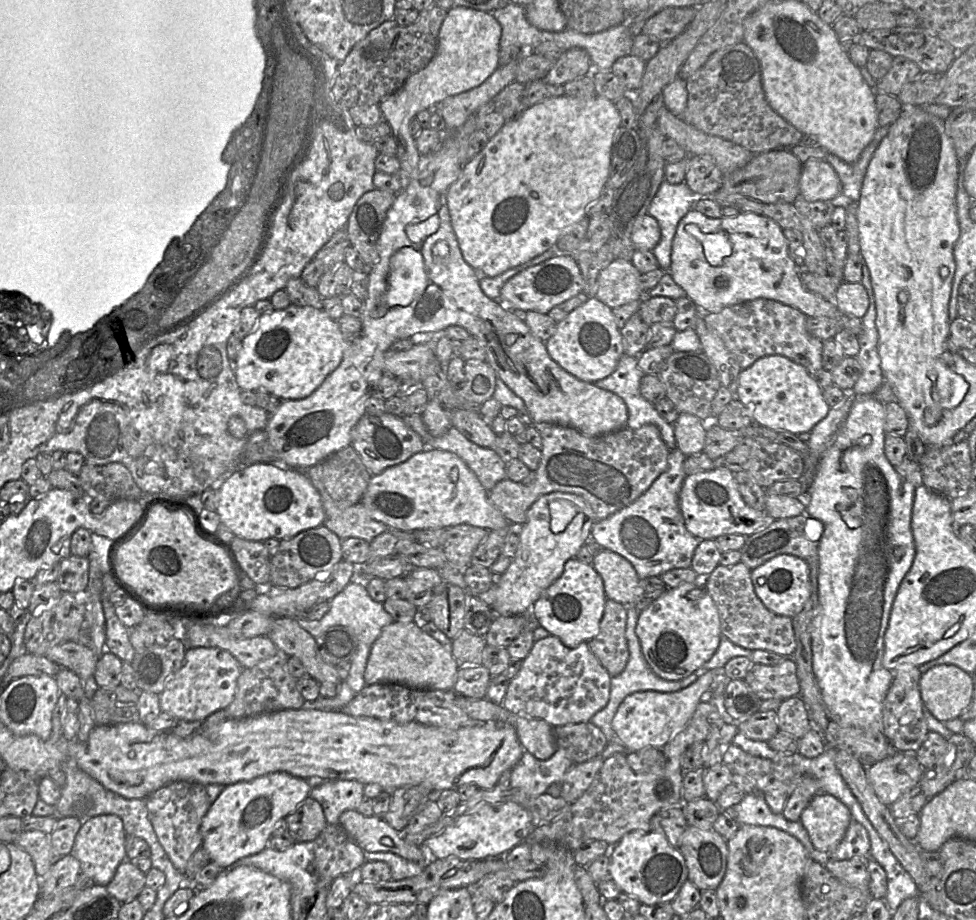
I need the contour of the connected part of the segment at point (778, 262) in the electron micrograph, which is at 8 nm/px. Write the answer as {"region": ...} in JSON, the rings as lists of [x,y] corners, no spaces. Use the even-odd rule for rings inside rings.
{"region":[[[694,208],[690,209],[677,226],[668,272],[673,281],[685,291],[686,297],[702,312],[718,313],[726,307],[764,298],[795,308],[807,317],[828,317],[838,320],[843,330],[851,331],[856,336],[862,331],[861,319],[842,313],[835,303],[830,303],[805,288],[800,279],[800,267],[789,255],[783,228],[763,215],[741,213],[732,218],[716,219],[706,217]]]}

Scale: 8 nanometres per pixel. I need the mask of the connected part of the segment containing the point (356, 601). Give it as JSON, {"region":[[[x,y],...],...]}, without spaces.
{"region":[[[361,573],[356,580],[350,582],[330,601],[330,608],[321,620],[308,620],[306,617],[300,617],[296,620],[300,627],[314,638],[323,634],[330,627],[338,625],[347,627],[353,631],[357,639],[357,651],[350,661],[351,668],[345,681],[356,694],[366,686],[364,672],[373,643],[378,639],[383,628],[395,621],[384,609],[382,603],[376,602],[370,597],[366,588],[366,578],[361,576]]]}

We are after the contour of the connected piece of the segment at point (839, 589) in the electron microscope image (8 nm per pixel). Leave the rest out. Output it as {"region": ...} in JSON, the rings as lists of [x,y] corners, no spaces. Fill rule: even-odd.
{"region":[[[856,395],[848,416],[820,457],[805,511],[823,524],[818,542],[819,606],[811,627],[816,683],[833,720],[878,733],[883,733],[884,700],[894,678],[883,666],[884,635],[895,596],[915,557],[911,518],[916,487],[896,472],[885,455],[885,421],[883,403],[872,395]]]}

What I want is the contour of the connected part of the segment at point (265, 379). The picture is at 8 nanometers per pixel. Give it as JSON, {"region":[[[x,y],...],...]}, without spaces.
{"region":[[[291,304],[286,309],[260,315],[255,329],[242,339],[241,351],[233,363],[236,381],[241,390],[267,391],[283,401],[304,399],[339,366],[348,343],[338,321],[329,318],[321,309]]]}

